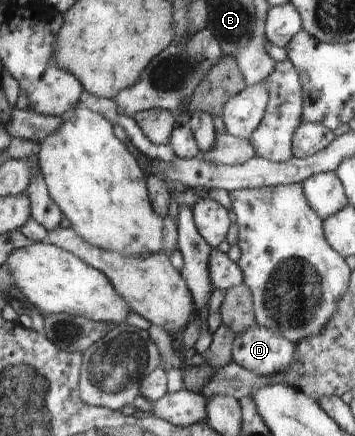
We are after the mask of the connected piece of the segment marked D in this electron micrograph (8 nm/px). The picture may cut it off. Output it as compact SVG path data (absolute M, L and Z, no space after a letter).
M255 327L235 336L232 361L258 376L279 375L291 365L295 346L291 340L275 334L266 327Z

